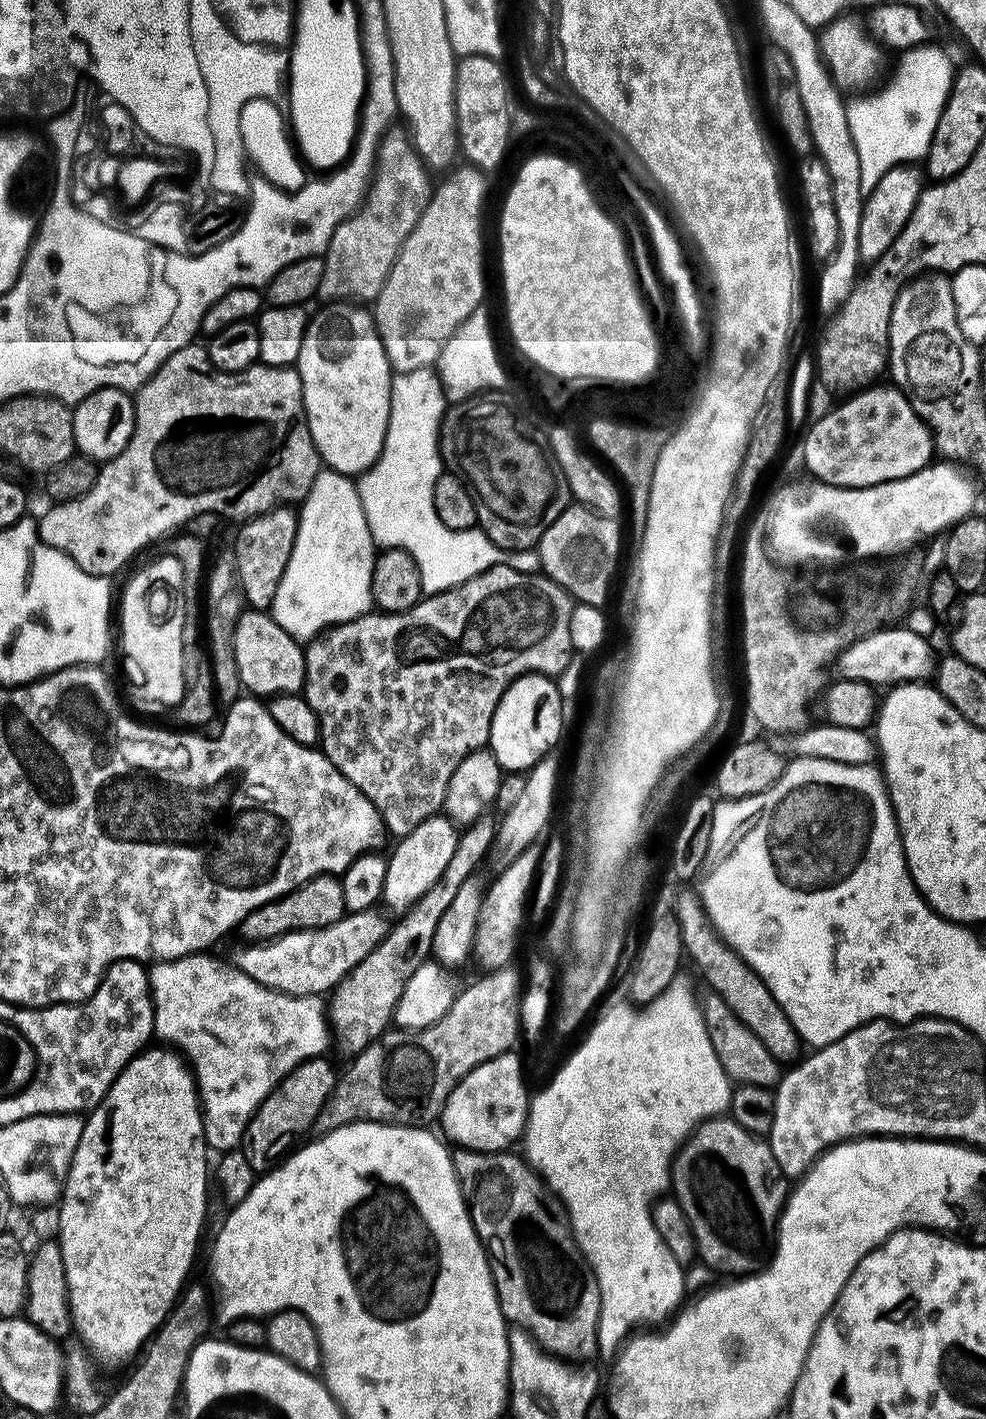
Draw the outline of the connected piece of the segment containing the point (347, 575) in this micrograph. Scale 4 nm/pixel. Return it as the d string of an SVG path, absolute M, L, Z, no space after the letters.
M322 470L314 478L308 496L299 505L294 550L290 554L290 562L286 562L286 570L278 582L270 609L270 615L276 619L278 626L282 626L282 630L286 630L286 634L295 640L311 641L329 626L345 624L356 616L365 615L373 607L374 545L366 514L362 510L360 493L352 484L355 483L340 472Z

